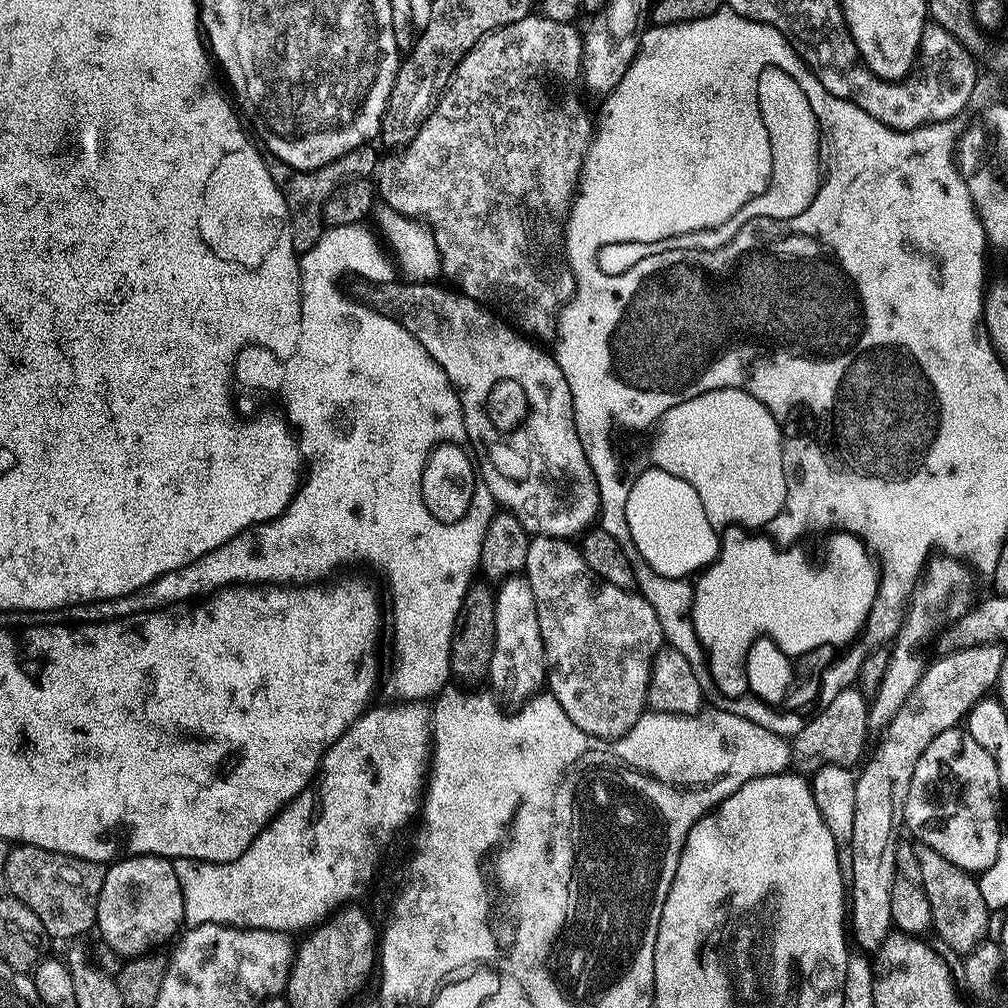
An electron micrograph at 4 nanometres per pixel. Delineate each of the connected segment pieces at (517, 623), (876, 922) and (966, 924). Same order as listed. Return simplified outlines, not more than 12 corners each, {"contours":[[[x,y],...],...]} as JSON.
{"contours":[[[511,575],[495,593],[490,681],[523,705],[545,687],[532,587]],[[999,643],[939,657],[858,772],[850,930],[892,923],[912,765],[997,687]],[[917,843],[934,932],[973,953],[990,909],[977,877]]]}

